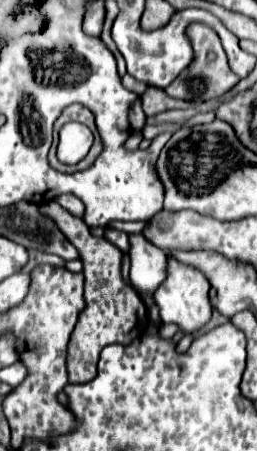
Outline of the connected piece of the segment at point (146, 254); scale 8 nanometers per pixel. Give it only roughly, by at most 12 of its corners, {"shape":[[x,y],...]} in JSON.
{"shape":[[140,233],[130,237],[130,279],[154,293],[166,253]]}

